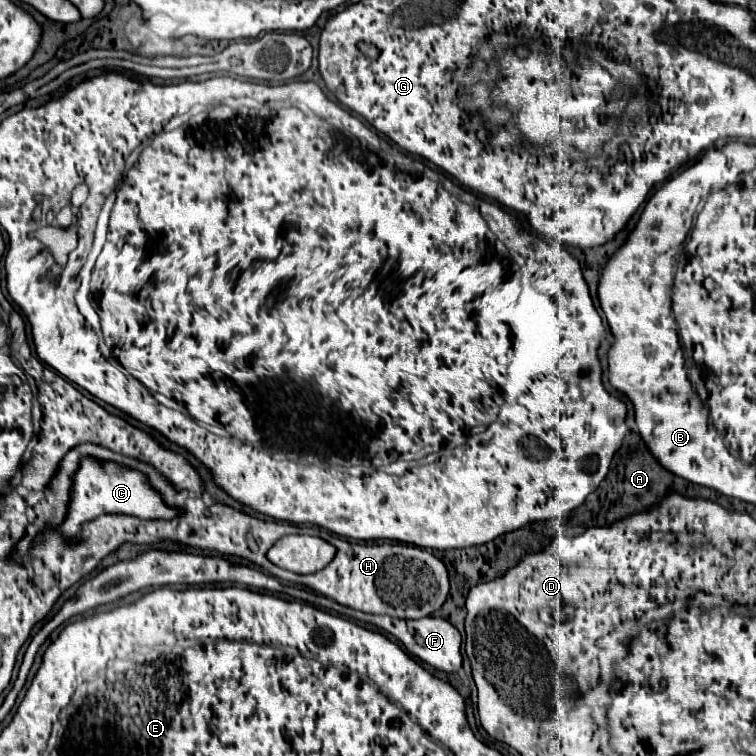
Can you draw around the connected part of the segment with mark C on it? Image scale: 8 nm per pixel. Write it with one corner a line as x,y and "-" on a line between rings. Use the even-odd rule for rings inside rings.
85,456
79,462
77,472
71,476
69,502
63,524
57,526
57,532
65,538
69,546
81,542
81,526
83,522
97,520
103,514
125,514
141,520
171,520
183,514
183,508
169,506
163,496
151,486
147,474
127,468
125,464
117,464
111,460
99,460
95,456

